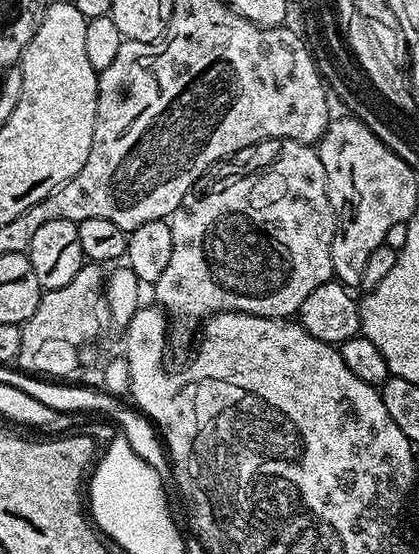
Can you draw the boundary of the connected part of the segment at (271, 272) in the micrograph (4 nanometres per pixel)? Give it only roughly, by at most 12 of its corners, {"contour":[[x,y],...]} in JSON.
{"contour":[[317,150],[190,195],[152,286],[171,337],[335,273]]}

